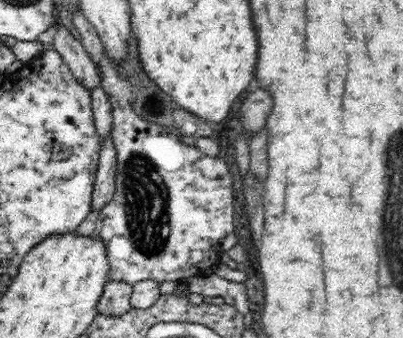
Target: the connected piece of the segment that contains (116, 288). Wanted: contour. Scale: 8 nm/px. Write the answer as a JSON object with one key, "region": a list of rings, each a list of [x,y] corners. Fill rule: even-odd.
{"region":[[[109,280],[99,298],[97,311],[104,316],[123,316],[131,308],[129,302],[133,285],[125,281]]]}

